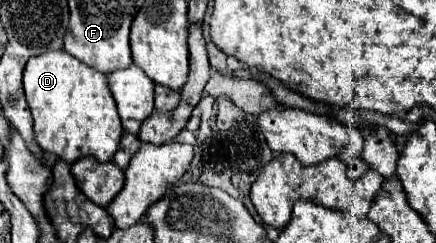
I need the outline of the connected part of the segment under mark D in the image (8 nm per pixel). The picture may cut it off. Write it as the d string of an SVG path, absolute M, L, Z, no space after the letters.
M52 49L26 63L24 93L34 119L34 137L44 151L68 163L88 155L98 161L110 161L114 157L124 129L104 73L86 67L86 63L64 49Z

